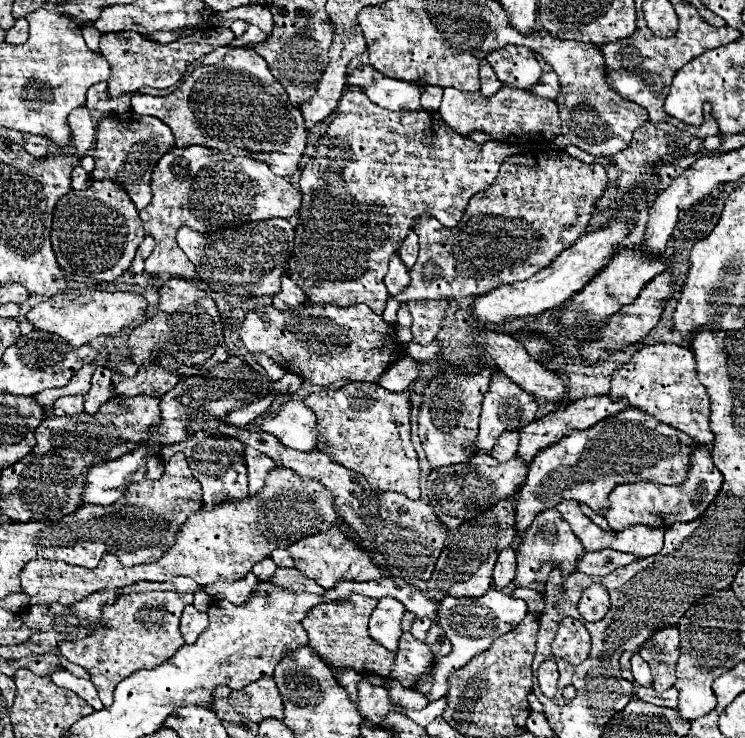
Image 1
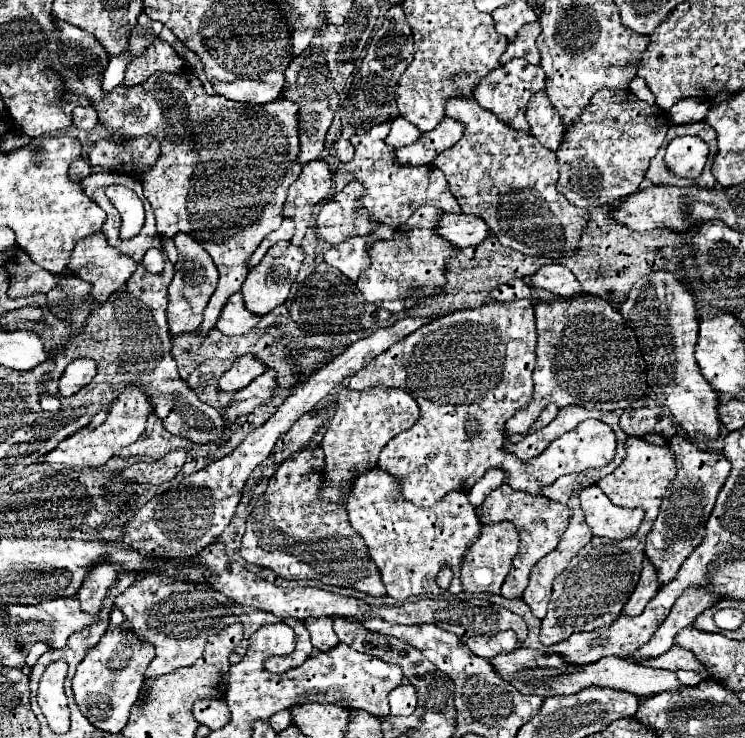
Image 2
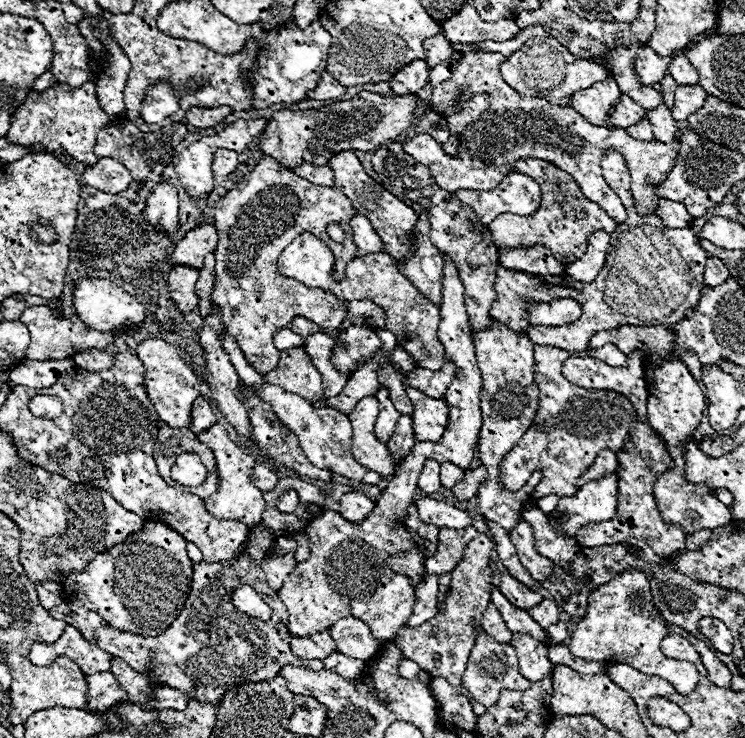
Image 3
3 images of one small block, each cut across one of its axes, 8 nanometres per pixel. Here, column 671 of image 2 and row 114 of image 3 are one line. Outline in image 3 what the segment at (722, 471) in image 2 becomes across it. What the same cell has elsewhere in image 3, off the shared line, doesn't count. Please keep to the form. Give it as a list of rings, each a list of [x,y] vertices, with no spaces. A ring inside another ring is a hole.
[[[498,52],[488,54],[468,54],[460,58],[456,64],[456,72],[450,80],[442,82],[432,90],[434,100],[434,112],[440,116],[450,116],[450,112],[460,110],[460,102],[466,100],[466,92],[478,94],[478,92],[490,92],[492,104],[490,108],[494,114],[486,114],[486,130],[478,130],[478,124],[468,128],[462,136],[462,158],[452,160],[444,152],[430,152],[430,136],[428,134],[416,134],[412,140],[404,142],[404,150],[414,156],[418,162],[426,164],[440,188],[446,188],[448,192],[454,190],[490,190],[496,188],[506,174],[512,172],[510,164],[518,158],[542,158],[558,168],[562,164],[568,164],[568,174],[578,182],[582,194],[596,202],[600,208],[608,212],[618,224],[626,220],[626,208],[620,202],[618,194],[606,184],[602,178],[600,158],[606,154],[606,150],[614,148],[620,152],[626,160],[628,172],[632,176],[632,184],[648,184],[648,214],[656,210],[658,196],[654,186],[660,186],[666,174],[674,166],[674,158],[678,152],[678,140],[674,142],[640,142],[626,134],[622,128],[606,128],[606,126],[594,126],[590,124],[582,114],[578,114],[572,108],[554,106],[540,98],[528,98],[518,94],[514,88],[510,88],[502,74],[500,64],[506,60],[506,56]]]

